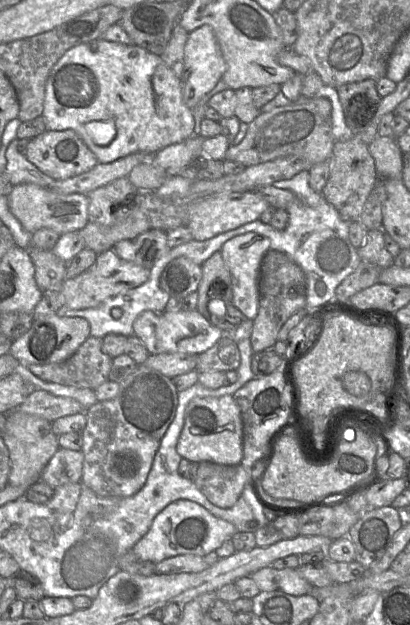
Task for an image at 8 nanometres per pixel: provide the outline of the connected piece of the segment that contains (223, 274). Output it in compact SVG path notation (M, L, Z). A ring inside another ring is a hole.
M215 252L202 265L202 279L197 289L197 311L209 321L208 303L213 299L232 303L232 276L221 252Z

